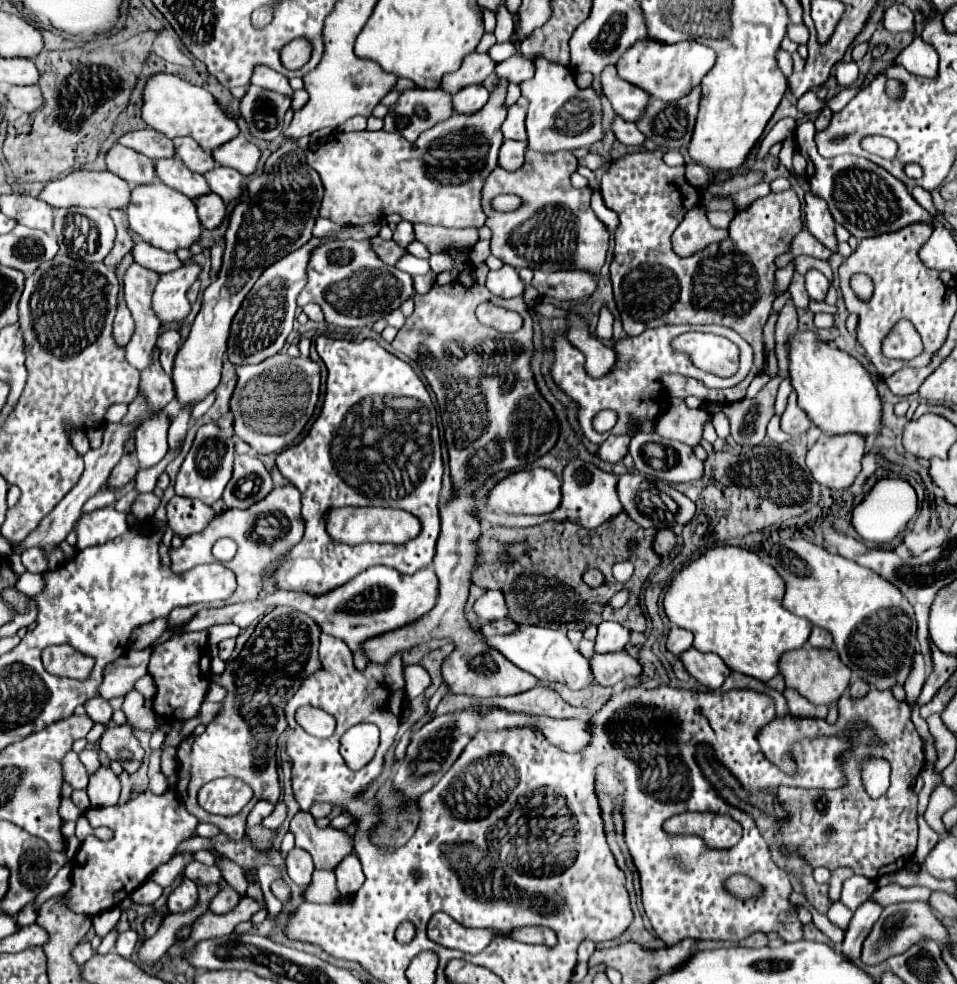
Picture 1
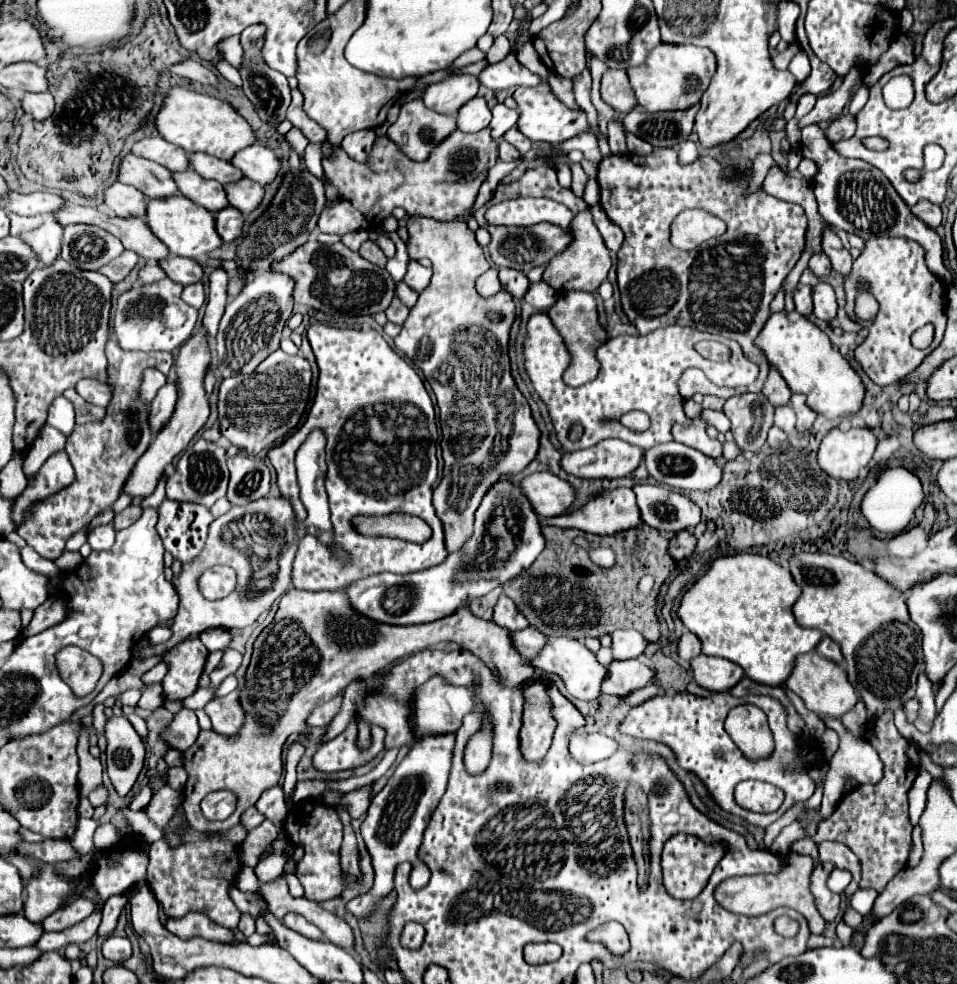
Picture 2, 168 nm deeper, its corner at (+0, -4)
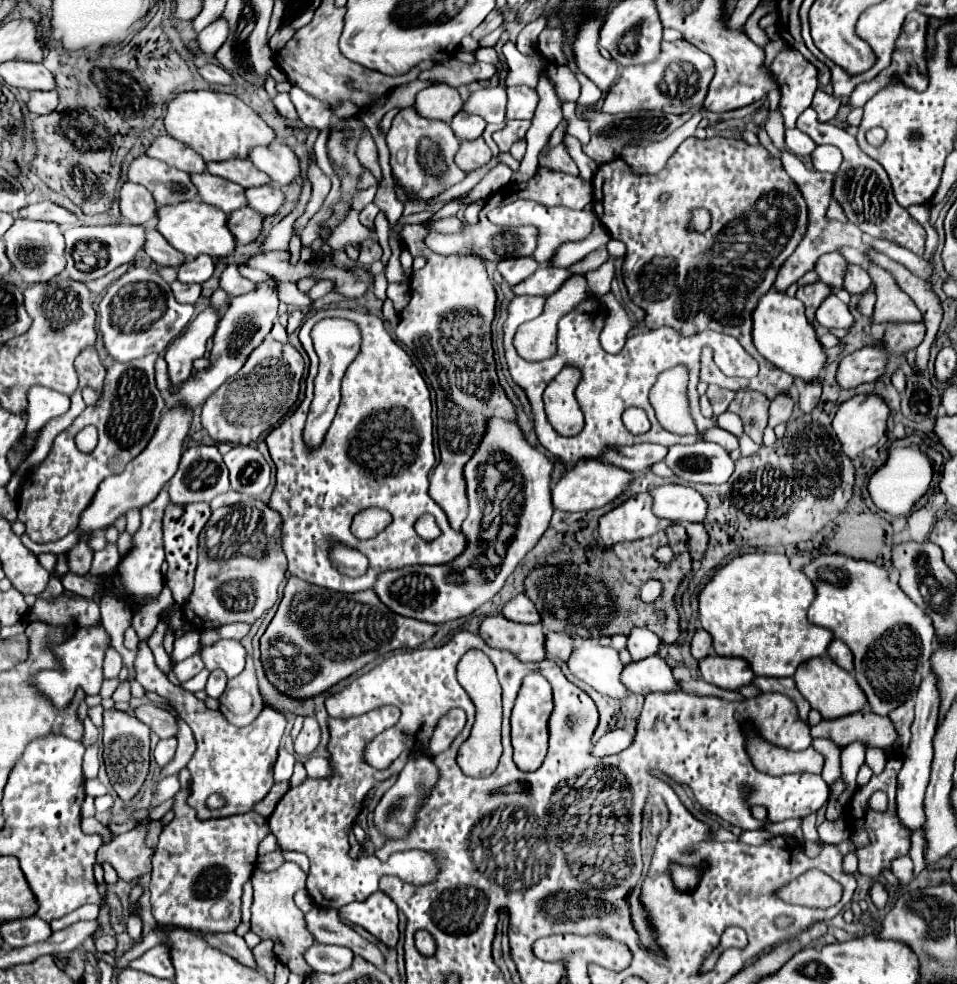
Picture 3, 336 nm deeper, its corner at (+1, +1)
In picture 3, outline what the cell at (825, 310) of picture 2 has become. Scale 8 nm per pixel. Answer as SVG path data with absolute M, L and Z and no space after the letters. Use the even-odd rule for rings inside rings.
M831 294L831 298L827 298L827 302L823 302L819 306L817 322L827 330L833 330L833 328L849 330L853 326L855 318L853 318L849 306L843 304L835 294Z

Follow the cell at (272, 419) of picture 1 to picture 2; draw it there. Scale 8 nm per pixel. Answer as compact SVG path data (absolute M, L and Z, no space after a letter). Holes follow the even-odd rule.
M274 351L268 359L264 359L252 375L240 375L240 377L228 377L220 385L218 393L218 421L220 421L220 431L222 435L232 443L242 449L246 449L250 455L258 455L270 447L276 445L278 439L284 439L302 419L308 403L308 393L310 393L310 383L312 383L312 371L310 363L304 357L290 357L284 351Z

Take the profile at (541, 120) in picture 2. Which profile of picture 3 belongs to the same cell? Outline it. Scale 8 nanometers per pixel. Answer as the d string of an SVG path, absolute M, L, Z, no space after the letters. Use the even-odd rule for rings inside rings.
M527 86L507 88L507 118L509 120L531 120L537 106L537 92Z

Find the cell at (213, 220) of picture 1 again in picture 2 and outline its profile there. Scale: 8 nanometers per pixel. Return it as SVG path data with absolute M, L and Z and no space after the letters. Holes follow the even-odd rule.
M224 207L220 209L216 215L216 231L222 237L222 241L234 241L236 237L242 235L242 227L244 227L244 217L240 211L236 211L234 207Z

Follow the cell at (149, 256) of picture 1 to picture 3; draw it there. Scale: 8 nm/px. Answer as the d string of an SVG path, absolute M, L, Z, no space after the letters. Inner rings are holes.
M199 256L195 260L187 260L177 270L177 280L183 284L203 284L213 274L213 260L211 256Z

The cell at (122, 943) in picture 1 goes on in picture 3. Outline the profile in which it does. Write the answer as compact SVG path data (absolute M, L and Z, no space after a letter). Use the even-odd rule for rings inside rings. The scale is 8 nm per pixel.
M99 936L99 938L93 940L93 944L95 944L95 950L99 954L107 954L115 948L115 938L113 936Z

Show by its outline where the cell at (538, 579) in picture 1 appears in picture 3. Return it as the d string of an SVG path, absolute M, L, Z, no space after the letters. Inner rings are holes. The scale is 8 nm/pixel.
M683 524L679 526L669 526L667 530L651 536L651 538L643 538L639 542L621 542L615 544L609 550L593 550L593 554L589 554L589 562L585 566L543 566L543 568L535 568L527 580L525 580L525 594L535 602L537 610L541 612L541 624L551 630L551 632L565 632L571 634L573 638L583 638L583 640L591 640L591 638L601 638L601 636L615 636L615 634L629 634L633 628L649 628L651 632L659 634L659 638L667 644L677 642L681 630L679 630L679 614L675 610L675 592L681 584L681 580L685 576L691 574L691 556L687 550L687 532L683 528ZM659 546L671 546L675 552L675 560L667 566L661 566L655 562L653 552ZM647 580L661 580L663 582L663 594L657 602L649 604L643 602L639 598L639 590ZM665 610L667 618L665 622L657 620L657 612Z

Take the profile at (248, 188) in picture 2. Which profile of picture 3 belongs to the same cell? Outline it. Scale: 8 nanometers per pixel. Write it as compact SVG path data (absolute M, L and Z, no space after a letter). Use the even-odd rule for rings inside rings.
M259 186L247 190L247 202L253 210L259 210L263 216L273 216L285 204L285 194L279 186Z

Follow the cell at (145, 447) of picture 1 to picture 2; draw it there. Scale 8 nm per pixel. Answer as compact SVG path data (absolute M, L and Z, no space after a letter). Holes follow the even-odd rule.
M168 381L168 383L158 391L156 399L154 399L152 405L150 405L148 423L150 423L152 433L158 433L158 431L168 423L168 419L172 417L174 405L176 405L176 385L174 385L174 381Z

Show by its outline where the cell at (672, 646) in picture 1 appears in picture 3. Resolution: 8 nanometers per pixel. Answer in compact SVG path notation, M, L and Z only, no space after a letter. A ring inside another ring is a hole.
M697 628L695 636L693 636L693 642L691 642L691 654L693 654L697 660L709 656L711 650L713 650L713 644L711 644L711 642L713 642L713 640L711 640L711 634L707 634L703 628Z

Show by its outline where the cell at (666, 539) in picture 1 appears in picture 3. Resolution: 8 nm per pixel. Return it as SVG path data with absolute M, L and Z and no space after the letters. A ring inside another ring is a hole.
M687 524L687 534L689 534L689 554L695 562L695 566L701 562L705 550L707 550L707 542L709 542L709 534L705 532L703 524Z

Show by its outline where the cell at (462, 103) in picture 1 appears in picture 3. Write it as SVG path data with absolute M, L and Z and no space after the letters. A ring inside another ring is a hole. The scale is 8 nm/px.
M457 112L455 118L451 120L451 128L461 142L463 140L475 140L483 134L485 122L479 116L473 116L473 114L467 114L467 112Z

